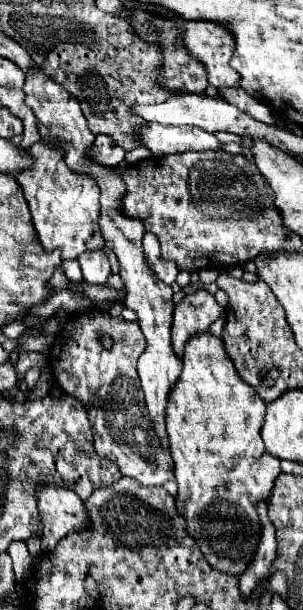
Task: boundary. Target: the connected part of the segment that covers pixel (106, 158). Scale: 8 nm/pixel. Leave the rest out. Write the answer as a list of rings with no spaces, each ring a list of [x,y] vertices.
[[[106,134],[96,136],[96,146],[92,146],[92,154],[96,154],[96,158],[100,158],[100,162],[104,162],[106,166],[118,166],[126,152],[120,150],[120,146],[116,146],[116,142],[112,142],[112,138],[108,138]]]

